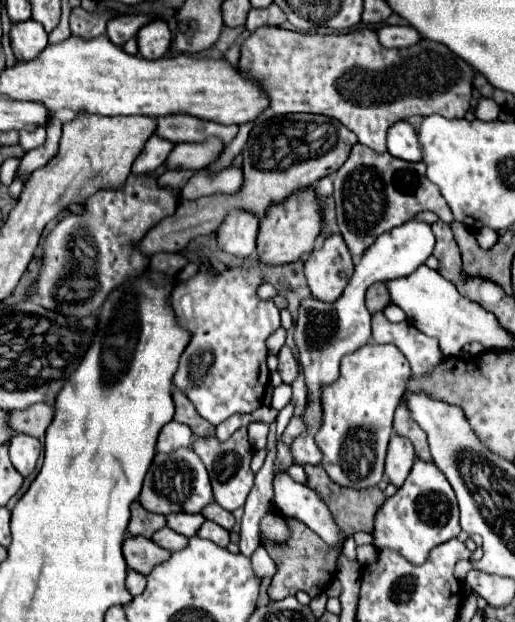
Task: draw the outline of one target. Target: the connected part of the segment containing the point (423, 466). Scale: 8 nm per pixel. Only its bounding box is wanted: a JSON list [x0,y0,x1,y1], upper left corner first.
[375,460,461,564]

